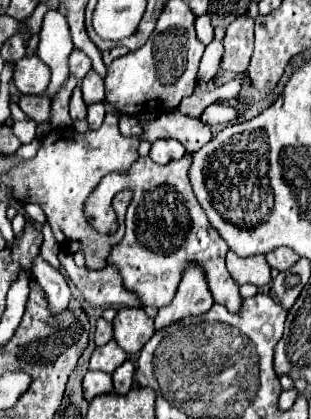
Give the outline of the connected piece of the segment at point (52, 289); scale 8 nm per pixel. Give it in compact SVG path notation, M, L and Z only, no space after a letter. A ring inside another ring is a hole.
M36 256L32 262L32 274L34 274L36 282L44 288L50 310L54 314L66 310L68 302L70 302L70 288L66 284L62 272L52 268L42 256Z

